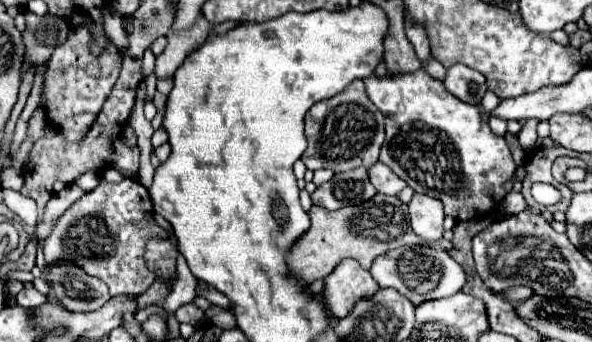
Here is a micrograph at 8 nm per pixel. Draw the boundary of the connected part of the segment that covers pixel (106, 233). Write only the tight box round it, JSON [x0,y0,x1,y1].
[46,177,168,295]

